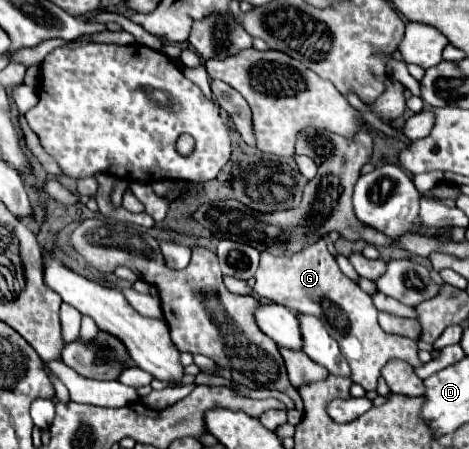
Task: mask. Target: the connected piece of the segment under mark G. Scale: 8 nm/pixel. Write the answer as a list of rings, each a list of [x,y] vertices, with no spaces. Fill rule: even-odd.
[[[322,238],[320,242],[314,242],[312,246],[306,246],[290,256],[274,256],[268,250],[260,252],[260,266],[254,278],[254,292],[260,298],[302,314],[312,314],[324,322],[328,334],[332,334],[332,338],[340,344],[340,350],[350,364],[352,382],[360,384],[364,390],[376,390],[380,370],[392,358],[400,358],[414,368],[422,366],[416,356],[416,340],[400,334],[388,334],[380,328],[378,310],[372,298],[338,268]]]

